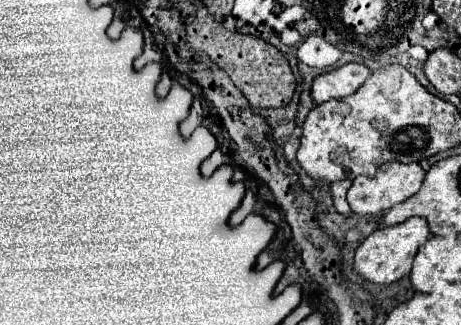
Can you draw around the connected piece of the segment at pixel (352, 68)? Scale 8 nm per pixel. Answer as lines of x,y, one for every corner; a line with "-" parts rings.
345,64
339,70
321,74
313,82
313,100
323,104
331,98
345,98
359,90
359,86
369,78
371,70
363,64

